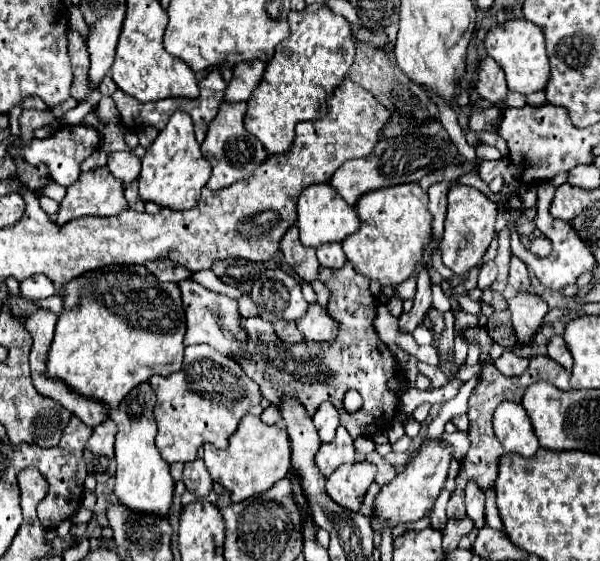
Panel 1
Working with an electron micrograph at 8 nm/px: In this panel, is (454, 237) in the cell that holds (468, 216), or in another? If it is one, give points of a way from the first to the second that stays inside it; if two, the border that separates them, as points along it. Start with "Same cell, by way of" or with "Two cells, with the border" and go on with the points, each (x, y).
Same cell, by way of (457, 221)

